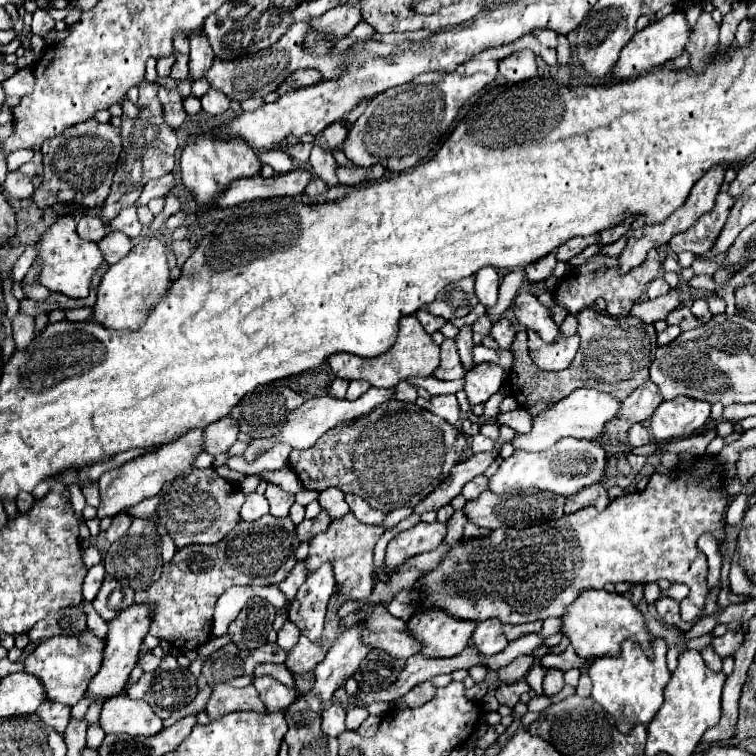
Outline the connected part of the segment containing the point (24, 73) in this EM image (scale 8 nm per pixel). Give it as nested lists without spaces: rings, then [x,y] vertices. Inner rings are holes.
[[[26,67],[26,69],[20,69],[16,71],[16,75],[12,75],[8,81],[6,81],[6,95],[16,95],[16,97],[24,97],[24,95],[30,95],[32,93],[32,87],[34,87],[34,75],[32,75],[32,69]]]

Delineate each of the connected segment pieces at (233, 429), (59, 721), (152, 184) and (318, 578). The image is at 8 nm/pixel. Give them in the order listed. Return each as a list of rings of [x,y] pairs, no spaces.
[[[224,417],[218,423],[212,423],[206,427],[206,453],[210,455],[220,455],[226,453],[238,439],[240,433],[240,423],[234,417]]]
[[[44,701],[38,707],[36,715],[62,735],[66,725],[68,725],[68,721],[70,721],[70,707],[64,705],[64,703],[56,703],[56,701]]]
[[[172,173],[162,175],[162,177],[158,177],[158,179],[152,179],[152,181],[148,181],[148,183],[144,185],[144,191],[142,191],[142,195],[140,195],[140,199],[138,199],[136,205],[148,205],[150,199],[164,197],[172,187],[174,187],[174,175],[172,175]]]
[[[322,563],[316,571],[308,573],[306,581],[300,585],[294,601],[290,603],[288,619],[296,623],[298,629],[312,641],[324,631],[324,615],[334,589],[336,581],[332,575],[332,565]]]

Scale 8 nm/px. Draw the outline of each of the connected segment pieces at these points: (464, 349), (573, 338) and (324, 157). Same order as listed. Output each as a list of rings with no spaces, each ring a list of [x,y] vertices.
[[[464,325],[460,327],[460,333],[456,337],[456,345],[458,345],[458,353],[460,353],[460,359],[464,363],[466,369],[472,369],[472,327],[470,325]]]
[[[528,331],[528,347],[532,361],[546,371],[566,369],[578,351],[578,343],[580,343],[578,335],[570,335],[570,337],[558,335],[556,341],[544,343],[540,335],[536,335],[536,331]]]
[[[318,147],[310,153],[310,165],[314,173],[328,185],[328,187],[338,187],[340,181],[336,179],[336,161],[330,153],[320,151]]]

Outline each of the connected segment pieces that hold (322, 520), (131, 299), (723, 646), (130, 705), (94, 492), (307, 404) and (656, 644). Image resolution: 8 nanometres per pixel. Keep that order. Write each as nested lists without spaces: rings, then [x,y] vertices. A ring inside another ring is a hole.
[[[322,511],[322,513],[320,513],[318,517],[314,517],[314,519],[304,519],[304,521],[296,527],[300,541],[310,541],[314,535],[326,531],[328,525],[330,525],[330,521],[332,521],[332,519],[330,519],[328,511]]]
[[[158,233],[146,235],[138,245],[134,245],[124,259],[120,259],[104,273],[98,285],[98,301],[94,305],[92,317],[106,327],[130,329],[130,331],[138,329],[146,319],[146,311],[154,303],[158,303],[158,299],[168,291],[172,283],[168,267],[168,251],[170,245]]]
[[[728,631],[728,633],[724,633],[722,637],[714,637],[714,639],[712,639],[712,649],[714,649],[716,655],[720,655],[720,657],[724,659],[724,657],[734,655],[734,653],[736,653],[736,643],[738,643],[738,647],[740,647],[742,641],[744,641],[744,633],[742,633],[742,631],[738,631],[738,633]]]
[[[116,695],[102,705],[100,727],[106,733],[128,735],[156,735],[164,729],[162,719],[144,701],[134,701],[128,695]]]
[[[84,483],[82,493],[86,497],[86,503],[92,507],[98,507],[98,485],[96,483]]]
[[[370,387],[360,399],[356,401],[346,401],[346,399],[332,399],[332,397],[316,397],[316,399],[308,399],[304,401],[296,411],[292,411],[288,423],[282,427],[282,431],[274,437],[280,439],[280,443],[288,443],[292,445],[294,449],[308,449],[312,447],[318,437],[322,437],[328,429],[340,425],[340,423],[348,423],[348,421],[354,421],[362,415],[368,415],[368,411],[372,411],[374,407],[378,407],[380,403],[388,401],[388,399],[394,399],[394,393],[392,389],[376,389],[376,387]]]
[[[652,637],[652,647],[654,647],[654,661],[646,657],[642,647],[638,647],[634,639],[628,639],[624,641],[624,651],[620,657],[594,659],[588,669],[588,675],[594,685],[592,699],[600,703],[614,717],[622,733],[632,731],[638,723],[648,725],[662,705],[664,687],[670,681],[670,673],[666,669],[666,649],[668,647],[660,637]],[[624,711],[626,711],[626,719],[624,719]]]

